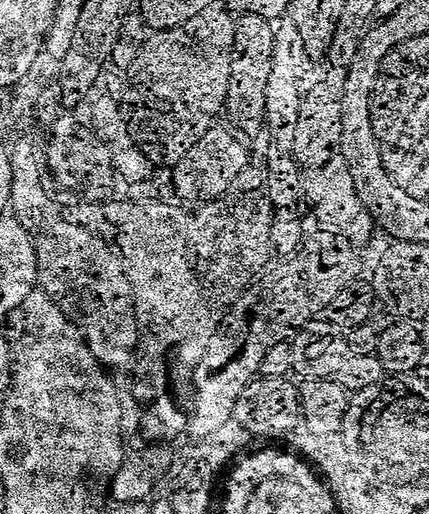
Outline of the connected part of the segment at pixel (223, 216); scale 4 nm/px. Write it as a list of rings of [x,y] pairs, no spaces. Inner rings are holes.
[[[73,192],[62,196],[59,206],[64,219],[101,236],[101,240],[117,254],[123,273],[127,273],[127,281],[131,281],[138,328],[137,358],[131,384],[134,397],[142,405],[150,405],[168,396],[174,383],[188,384],[192,380],[194,370],[199,369],[199,361],[203,361],[203,353],[207,353],[211,345],[209,337],[216,335],[214,327],[221,327],[224,321],[222,310],[227,308],[228,303],[234,302],[234,296],[243,287],[252,287],[258,276],[268,268],[265,266],[269,258],[275,255],[271,239],[273,221],[270,218],[273,206],[267,198],[256,194],[238,198],[238,203],[213,201],[208,204],[210,207],[197,212],[184,211],[164,201],[94,201]]]

